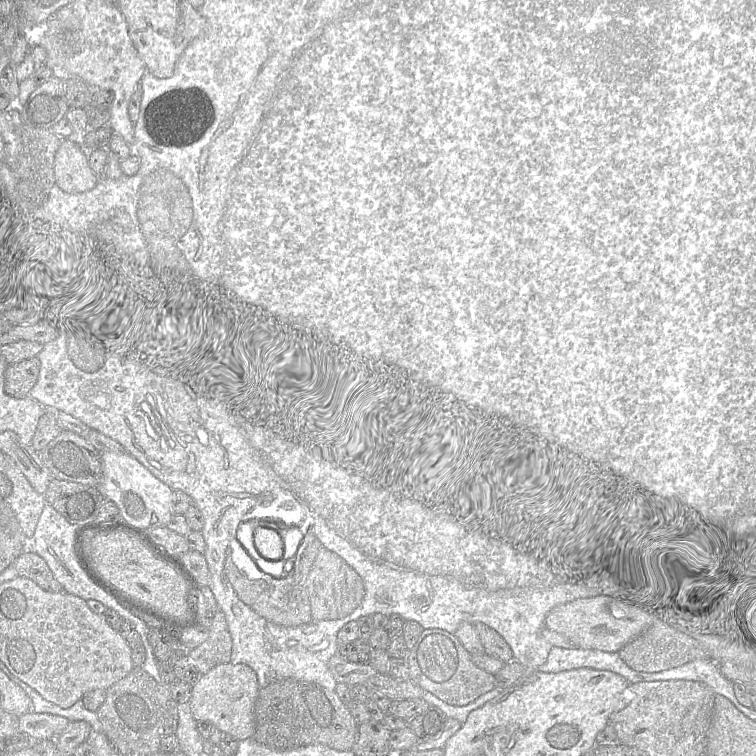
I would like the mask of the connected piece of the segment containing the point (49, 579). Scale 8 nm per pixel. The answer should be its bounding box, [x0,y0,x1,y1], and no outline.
[11,549,64,592]

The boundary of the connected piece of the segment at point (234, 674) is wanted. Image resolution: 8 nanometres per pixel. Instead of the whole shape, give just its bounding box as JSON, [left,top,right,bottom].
[189,662,260,741]

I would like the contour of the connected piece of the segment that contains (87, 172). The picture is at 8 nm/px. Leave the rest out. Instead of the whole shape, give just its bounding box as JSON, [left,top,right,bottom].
[54,139,99,193]

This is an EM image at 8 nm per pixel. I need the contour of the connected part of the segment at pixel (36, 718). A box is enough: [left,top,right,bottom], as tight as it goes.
[19,711,69,741]

